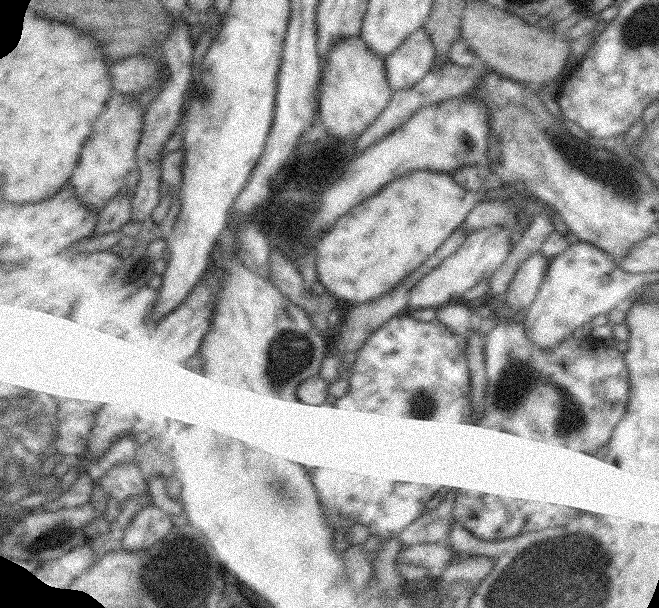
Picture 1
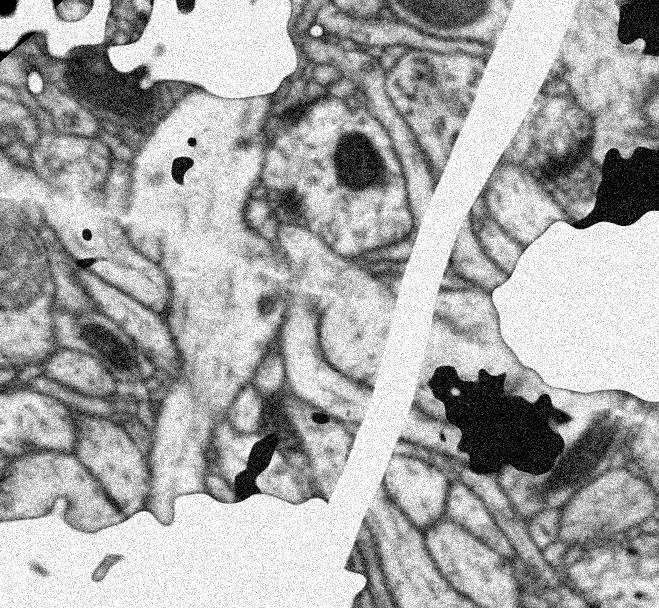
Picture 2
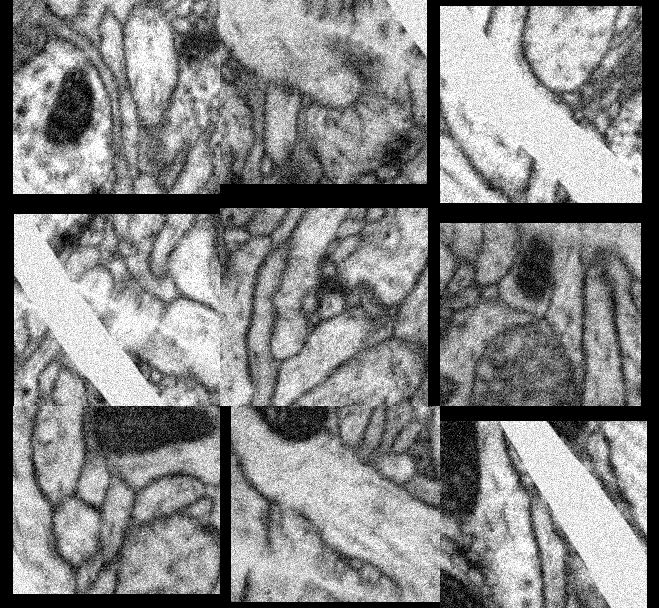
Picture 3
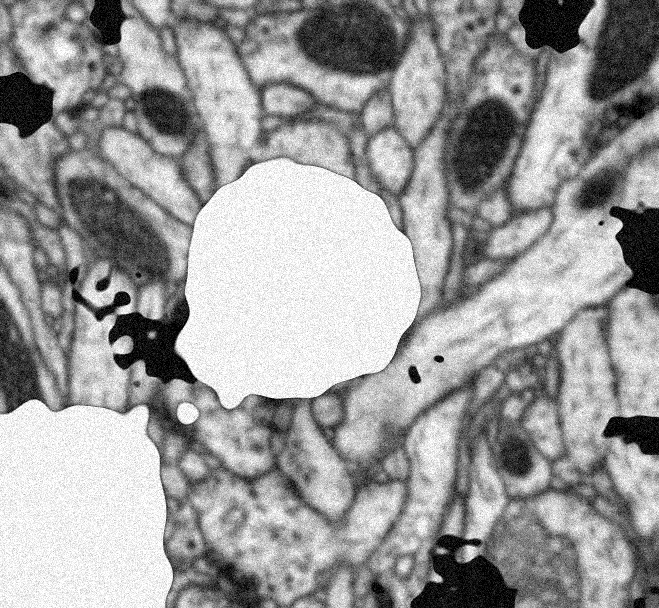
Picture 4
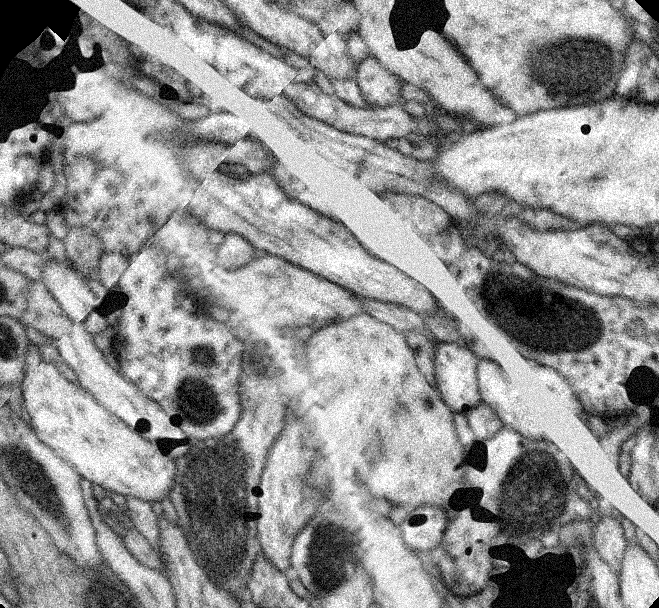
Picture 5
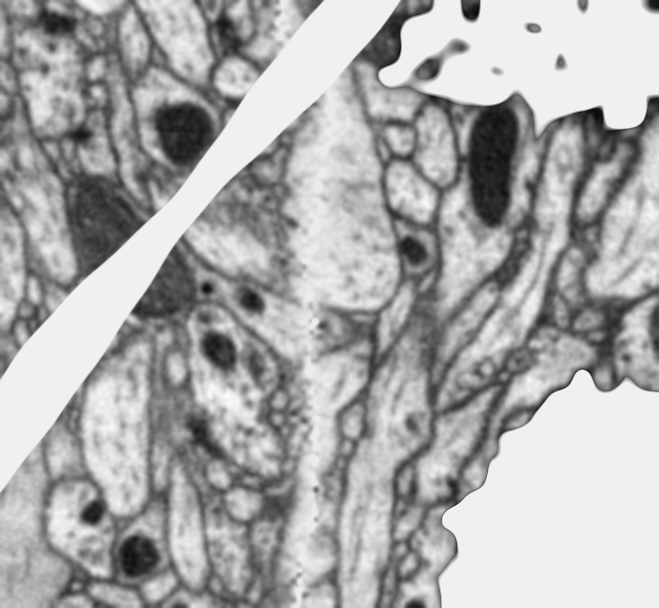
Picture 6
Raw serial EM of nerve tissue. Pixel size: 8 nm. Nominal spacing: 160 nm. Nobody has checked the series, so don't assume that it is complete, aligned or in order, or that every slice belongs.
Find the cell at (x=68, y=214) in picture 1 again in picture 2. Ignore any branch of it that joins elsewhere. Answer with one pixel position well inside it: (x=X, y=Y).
(x=16, y=423)

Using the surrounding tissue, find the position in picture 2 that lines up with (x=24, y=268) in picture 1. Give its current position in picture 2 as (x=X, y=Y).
(x=27, y=373)

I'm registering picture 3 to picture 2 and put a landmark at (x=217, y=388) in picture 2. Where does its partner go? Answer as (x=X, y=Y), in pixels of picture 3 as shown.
(x=414, y=526)

